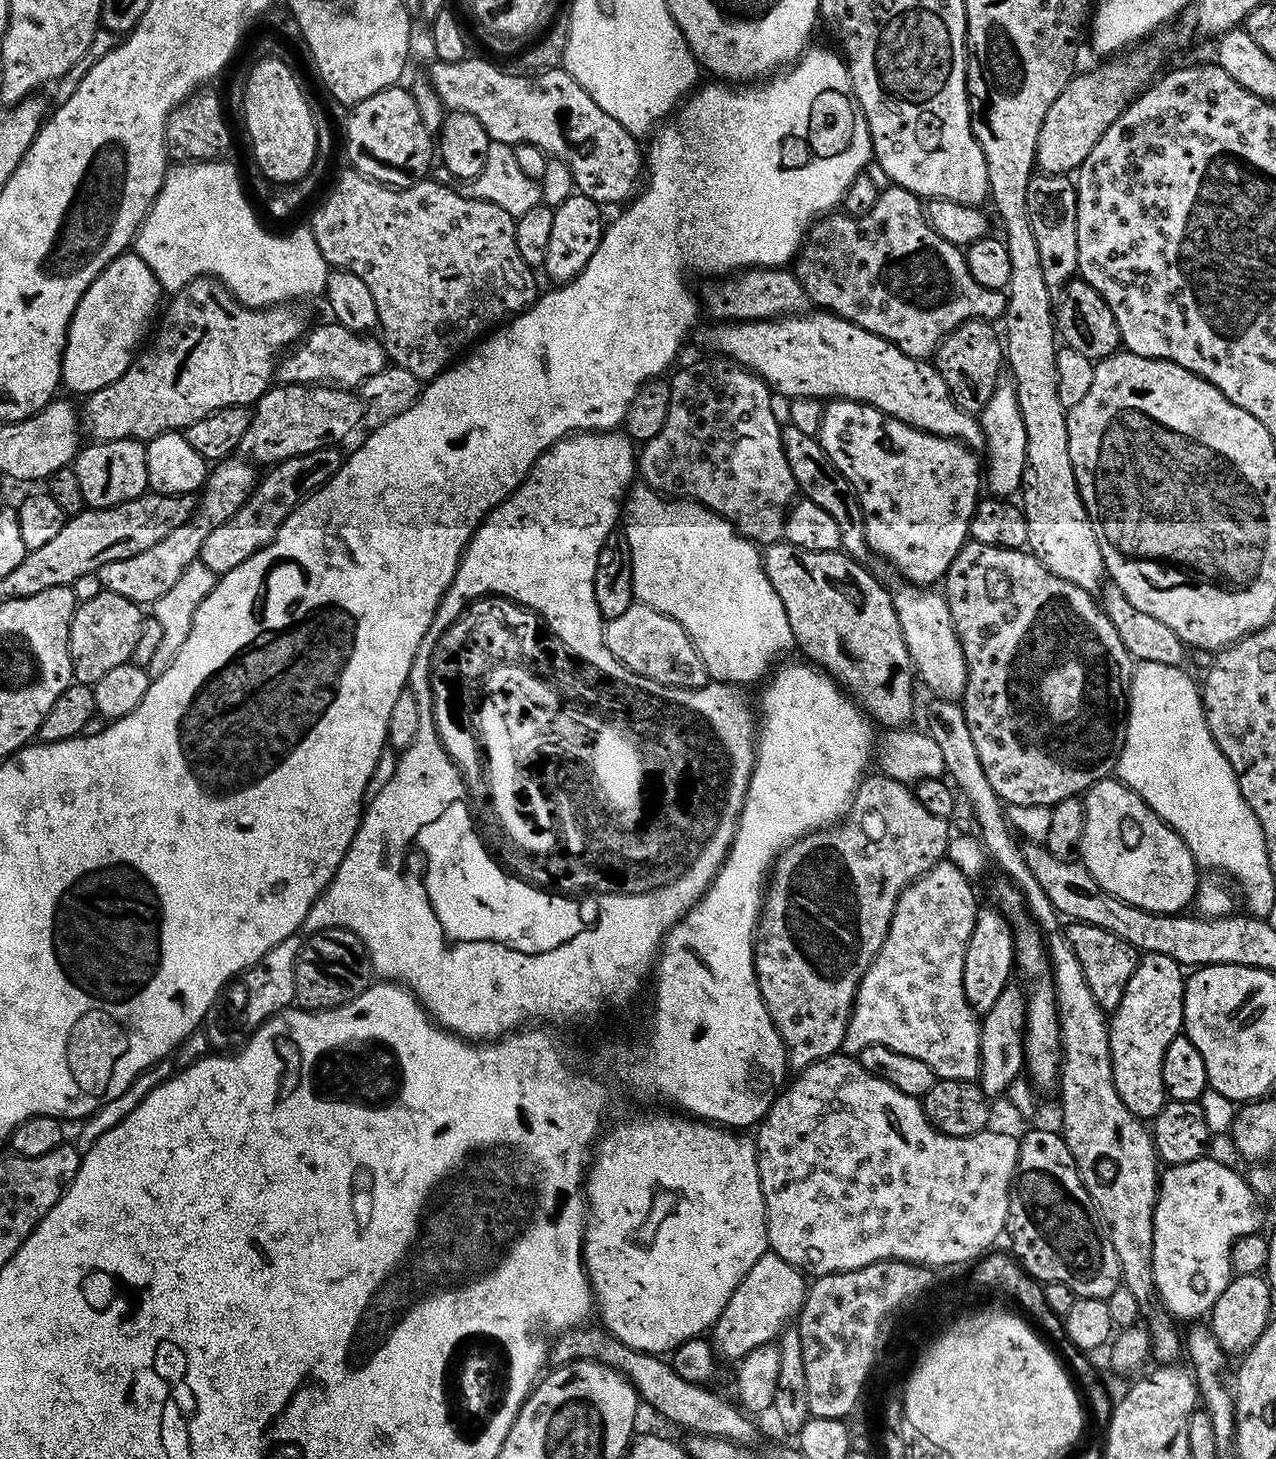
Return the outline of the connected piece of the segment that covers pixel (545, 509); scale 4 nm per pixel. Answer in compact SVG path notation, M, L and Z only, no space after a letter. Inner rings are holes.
M580 440L580 444L568 444L568 448L560 448L560 452L552 452L552 456L548 456L548 460L544 460L544 464L536 464L532 470L530 479L510 499L505 500L499 508L495 508L488 515L487 520L477 528L475 536L468 543L468 551L464 553L464 558L460 561L460 568L456 571L456 580L452 583L451 588L448 589L448 593L444 596L444 600L440 604L434 625L435 631L437 633L440 631L440 634L447 633L463 617L460 615L463 614L464 607L467 606L468 599L471 596L500 596L496 598L503 598L505 601L511 602L535 614L543 621L546 628L546 623L548 623L547 631L555 636L557 640L562 641L565 649L577 661L583 662L585 660L589 664L585 664L589 669L615 669L617 667L616 659L612 651L608 648L608 643L604 640L606 621L600 609L601 593L598 591L598 581L602 576L602 557L609 547L614 533L617 531L616 523L619 520L621 523L622 505L625 503L634 481L637 479L635 476L638 476L638 452L628 452L628 444L624 444L624 440Z

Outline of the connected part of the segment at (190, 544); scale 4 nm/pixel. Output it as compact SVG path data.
M200 516L196 524L183 524L158 546L137 556L103 565L98 572L98 577L100 576L101 582L104 583L103 587L109 592L132 600L136 605L154 605L178 585L187 568L195 563L192 552L196 552L196 544L200 544L200 536L208 532L208 524L212 524L212 516Z

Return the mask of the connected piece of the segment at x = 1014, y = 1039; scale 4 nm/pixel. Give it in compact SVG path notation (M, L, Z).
M1006 990L996 1000L988 1013L983 1015L980 1028L980 1078L979 1087L984 1087L983 1095L988 1098L1000 1098L1026 1068L1026 1048L1024 1033L1026 1030L1027 1001L1013 990Z

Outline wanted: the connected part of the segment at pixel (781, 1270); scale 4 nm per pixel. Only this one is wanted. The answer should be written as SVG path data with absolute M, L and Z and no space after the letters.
M769 1254L762 1257L746 1273L726 1310L711 1329L710 1336L713 1336L711 1339L719 1355L723 1359L725 1356L728 1360L739 1362L754 1350L773 1343L791 1325L788 1323L792 1319L793 1323L803 1313L806 1299L806 1284L804 1288L803 1279L805 1277L780 1256Z

